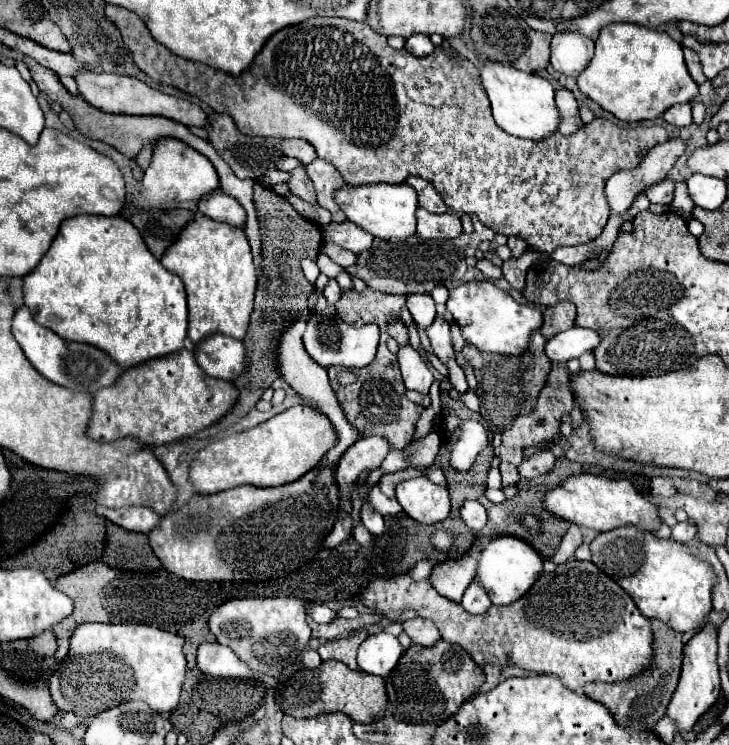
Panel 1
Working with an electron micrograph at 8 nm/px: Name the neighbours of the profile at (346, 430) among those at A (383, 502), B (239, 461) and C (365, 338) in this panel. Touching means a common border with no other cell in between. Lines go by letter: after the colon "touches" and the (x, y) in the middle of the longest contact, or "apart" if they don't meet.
A: apart
B: touches (333, 428)
C: touches (308, 352)

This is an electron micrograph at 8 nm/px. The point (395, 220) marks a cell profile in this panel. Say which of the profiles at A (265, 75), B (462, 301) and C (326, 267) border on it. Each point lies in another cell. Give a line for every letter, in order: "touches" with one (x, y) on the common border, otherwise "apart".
A: touches (374, 182)
B: apart
C: apart

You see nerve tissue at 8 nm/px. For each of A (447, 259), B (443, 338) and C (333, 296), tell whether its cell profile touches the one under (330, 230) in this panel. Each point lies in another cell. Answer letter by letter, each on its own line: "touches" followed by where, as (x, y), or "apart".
A: touches (367, 248)
B: apart
C: apart

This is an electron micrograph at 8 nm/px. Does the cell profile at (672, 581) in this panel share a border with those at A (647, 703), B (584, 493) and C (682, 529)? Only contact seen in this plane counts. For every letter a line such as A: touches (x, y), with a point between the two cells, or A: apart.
A: touches (667, 625)
B: touches (624, 526)
C: touches (678, 541)

